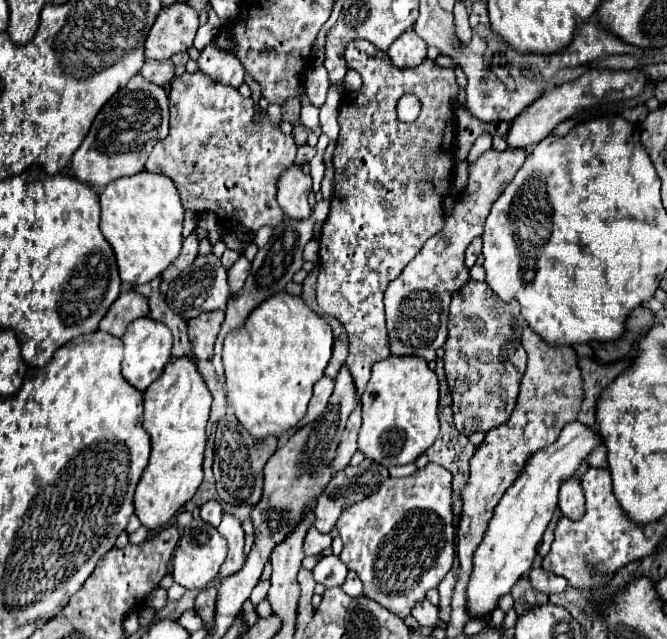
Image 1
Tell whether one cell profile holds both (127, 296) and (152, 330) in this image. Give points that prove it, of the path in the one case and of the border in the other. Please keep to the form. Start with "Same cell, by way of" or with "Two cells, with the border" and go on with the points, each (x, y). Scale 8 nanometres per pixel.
Two cells, with the border (121, 338), (122, 335), (126, 332), (128, 325), (132, 323), (132, 321), (148, 316)

